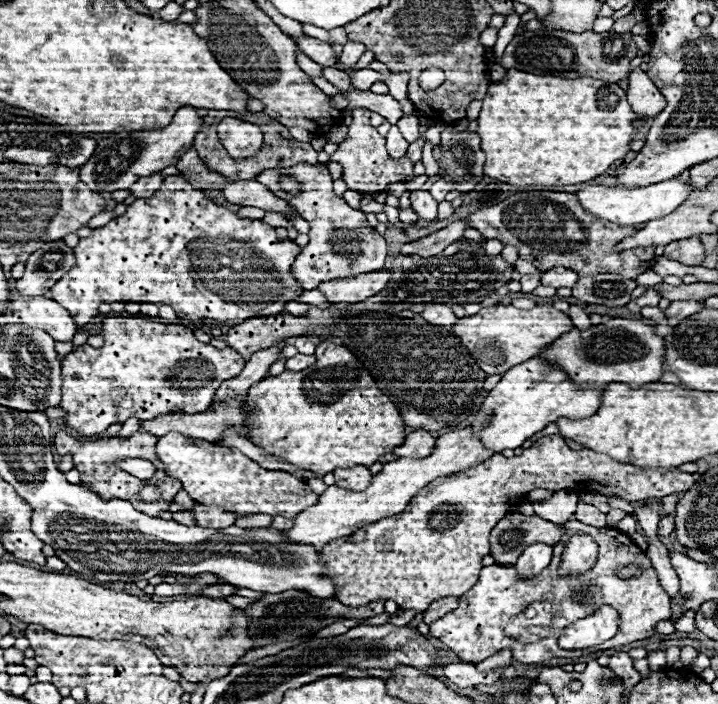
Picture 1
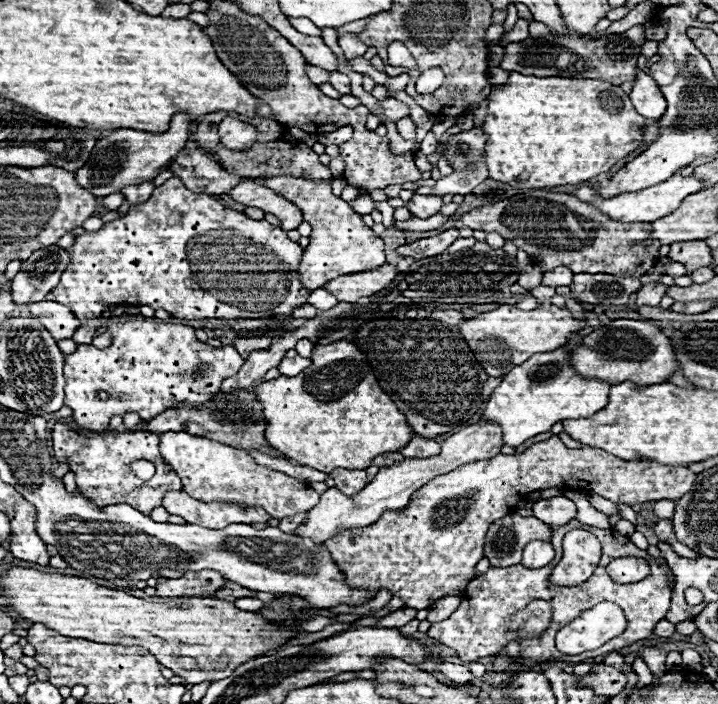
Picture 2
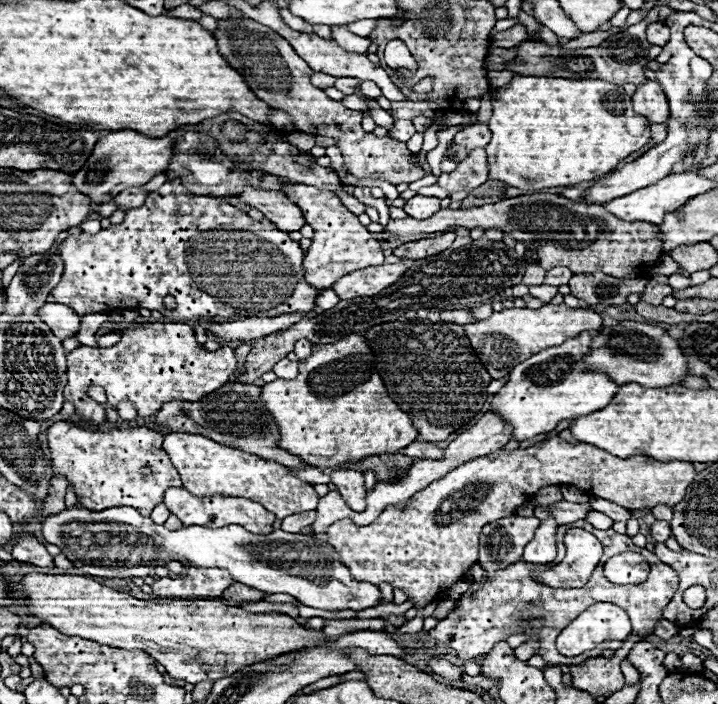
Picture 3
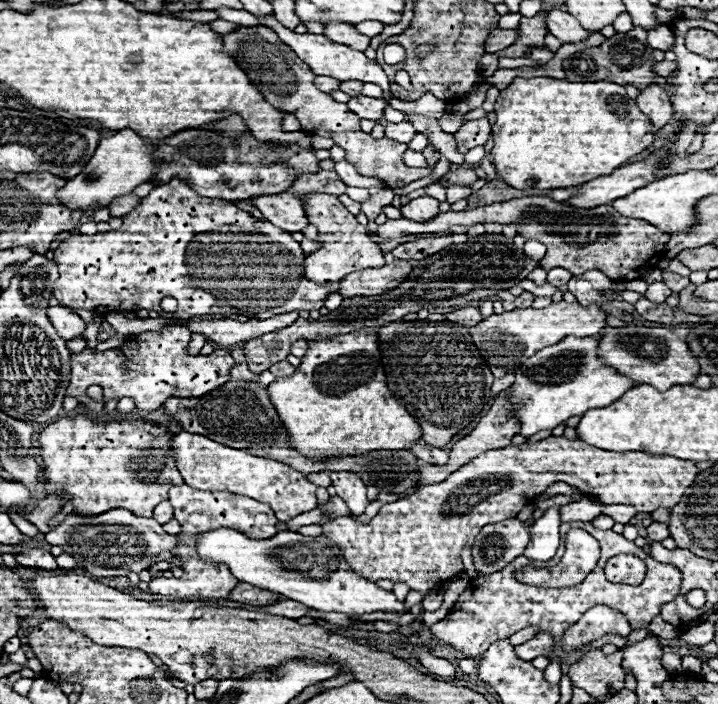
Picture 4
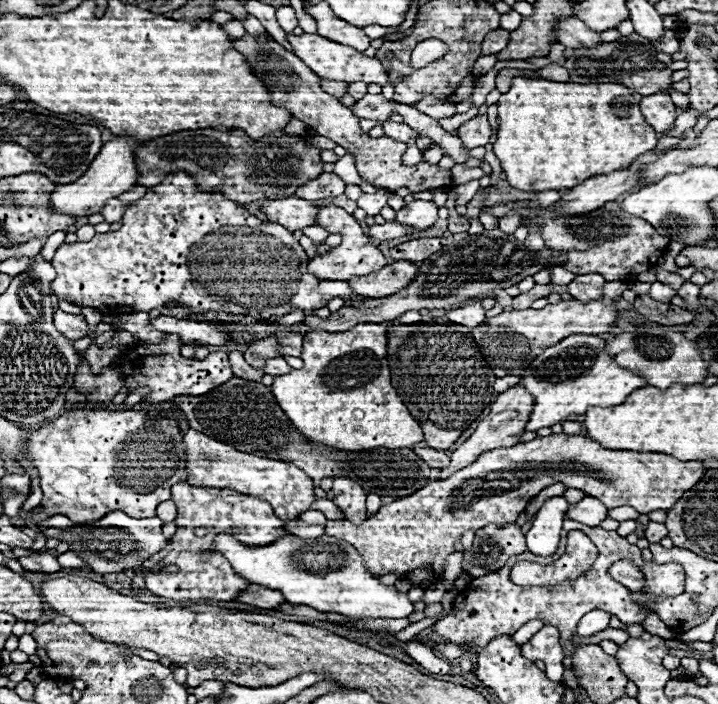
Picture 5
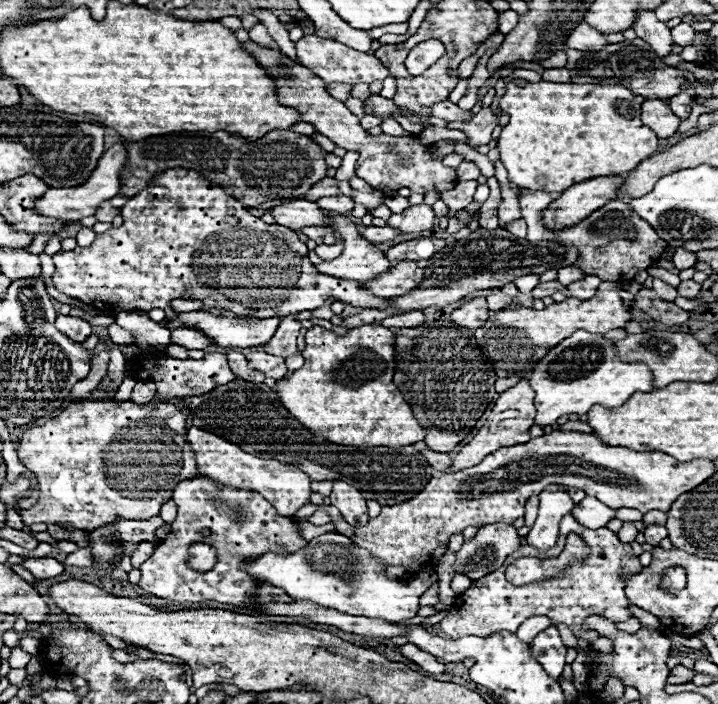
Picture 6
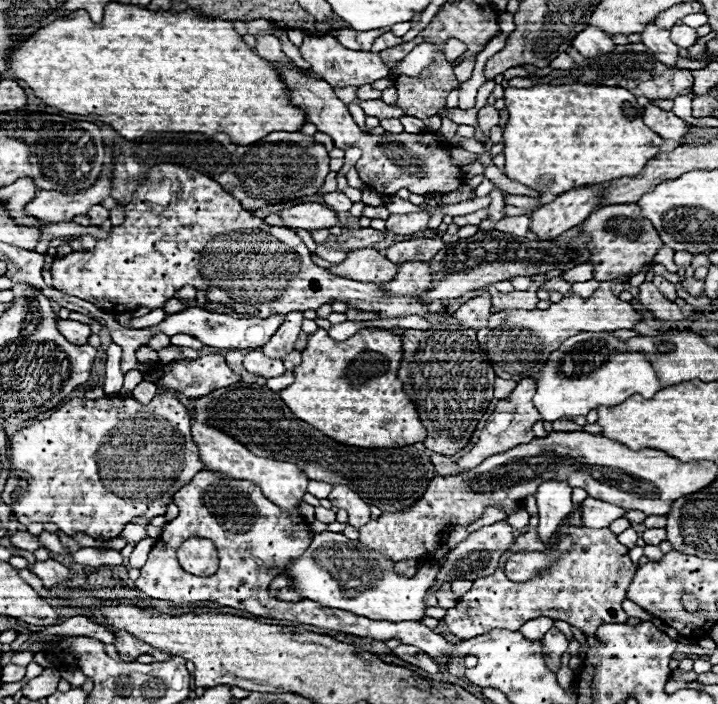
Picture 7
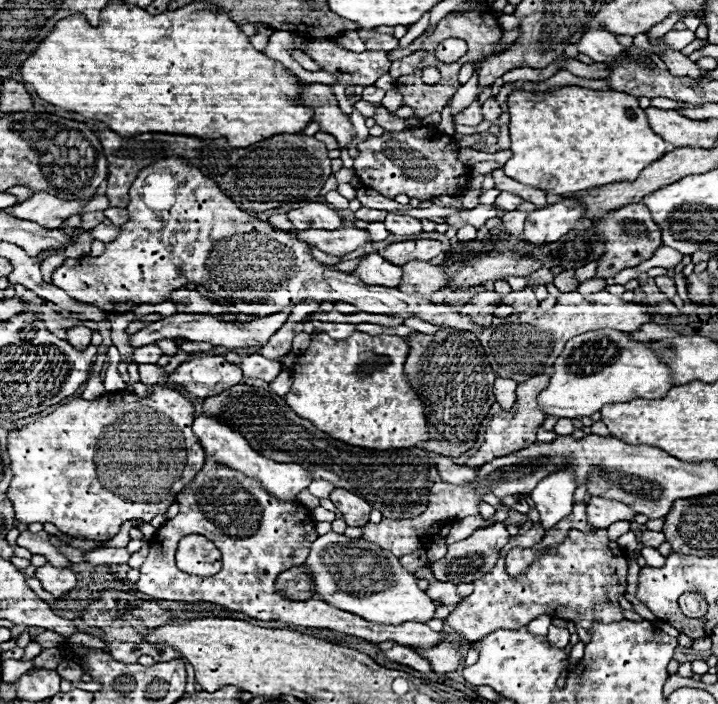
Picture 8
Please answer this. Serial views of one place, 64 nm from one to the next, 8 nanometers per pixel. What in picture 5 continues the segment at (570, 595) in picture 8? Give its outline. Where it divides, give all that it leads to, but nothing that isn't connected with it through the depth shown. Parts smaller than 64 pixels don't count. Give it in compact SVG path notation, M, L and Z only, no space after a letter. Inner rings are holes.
M564 518L564 522L566 522L566 528L584 530L584 534L588 534L588 538L592 538L592 542L598 548L598 558L594 560L594 564L590 566L590 570L586 574L582 574L578 580L554 584L554 586L516 586L508 578L510 562L506 562L506 566L500 568L498 572L474 578L466 586L466 590L456 596L456 600L452 604L452 612L434 624L434 630L452 644L462 644L464 640L470 640L474 646L484 648L494 636L514 634L522 624L526 624L532 618L546 620L546 624L556 626L564 636L568 634L568 640L572 640L572 642L576 638L576 626L578 626L580 618L584 614L588 614L590 610L606 610L608 614L614 614L614 616L618 616L618 620L628 622L628 624L642 622L650 610L632 602L630 592L622 584L614 582L612 576L608 574L608 566L612 562L618 562L618 558L630 560L634 566L638 566L640 570L646 572L646 594L650 598L676 596L676 594L684 592L684 568L680 564L658 566L654 562L648 562L644 566L640 548L634 544L628 544L626 538L618 536L614 530L604 530L600 526L590 528L590 526L578 524L570 518Z

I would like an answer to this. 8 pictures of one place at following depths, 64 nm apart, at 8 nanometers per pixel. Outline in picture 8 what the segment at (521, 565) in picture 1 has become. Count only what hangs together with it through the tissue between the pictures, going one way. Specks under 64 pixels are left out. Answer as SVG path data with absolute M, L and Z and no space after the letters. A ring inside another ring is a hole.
M558 470L550 474L532 490L532 500L536 510L540 512L540 520L544 530L550 530L558 520L568 516L574 506L574 492L576 492L576 478L572 470Z

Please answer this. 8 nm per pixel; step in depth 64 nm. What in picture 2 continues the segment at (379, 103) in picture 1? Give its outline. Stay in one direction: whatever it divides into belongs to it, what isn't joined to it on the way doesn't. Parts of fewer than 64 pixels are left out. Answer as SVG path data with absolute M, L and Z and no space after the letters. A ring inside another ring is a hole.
M386 98L380 106L382 106L382 110L384 110L384 116L386 116L388 120L392 120L392 122L398 122L398 120L410 116L408 104L404 104L404 102L400 102L400 100Z

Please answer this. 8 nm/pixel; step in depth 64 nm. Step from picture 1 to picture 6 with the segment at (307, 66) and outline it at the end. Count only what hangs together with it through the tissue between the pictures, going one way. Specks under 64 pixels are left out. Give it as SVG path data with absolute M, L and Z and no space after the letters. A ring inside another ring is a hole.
M328 84L328 92L334 96L334 98L338 98L338 100L342 100L342 102L346 102L348 98L350 98L350 94L352 94L352 86L340 86L340 84Z

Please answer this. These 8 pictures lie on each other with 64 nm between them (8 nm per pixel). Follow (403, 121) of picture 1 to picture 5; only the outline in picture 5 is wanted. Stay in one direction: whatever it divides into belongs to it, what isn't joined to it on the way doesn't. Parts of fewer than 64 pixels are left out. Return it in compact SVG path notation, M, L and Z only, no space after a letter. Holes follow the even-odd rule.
M390 120L382 122L382 128L384 128L386 136L390 136L390 138L394 138L398 142L406 142L406 144L416 142L416 136L418 136L418 132L414 132L410 126L398 124L398 122L390 122Z

